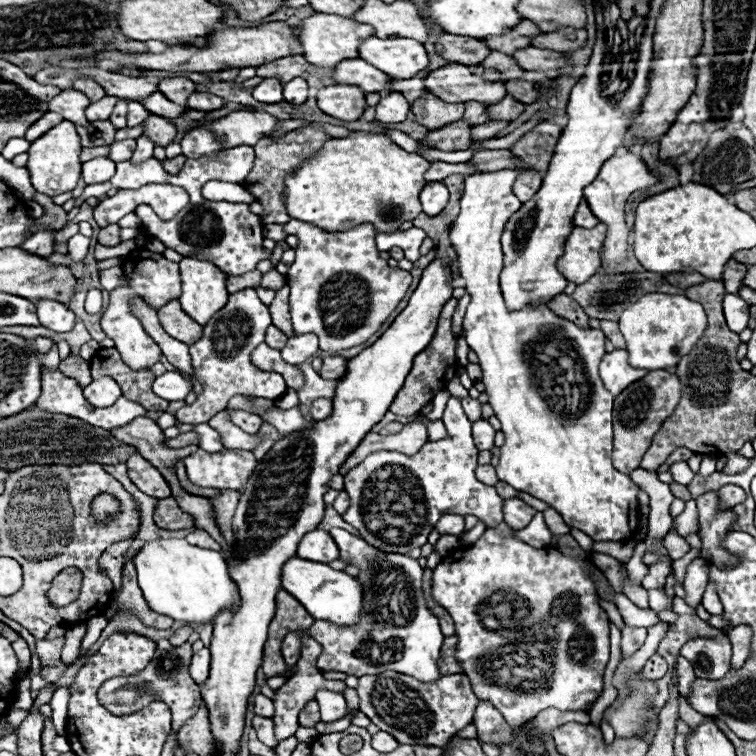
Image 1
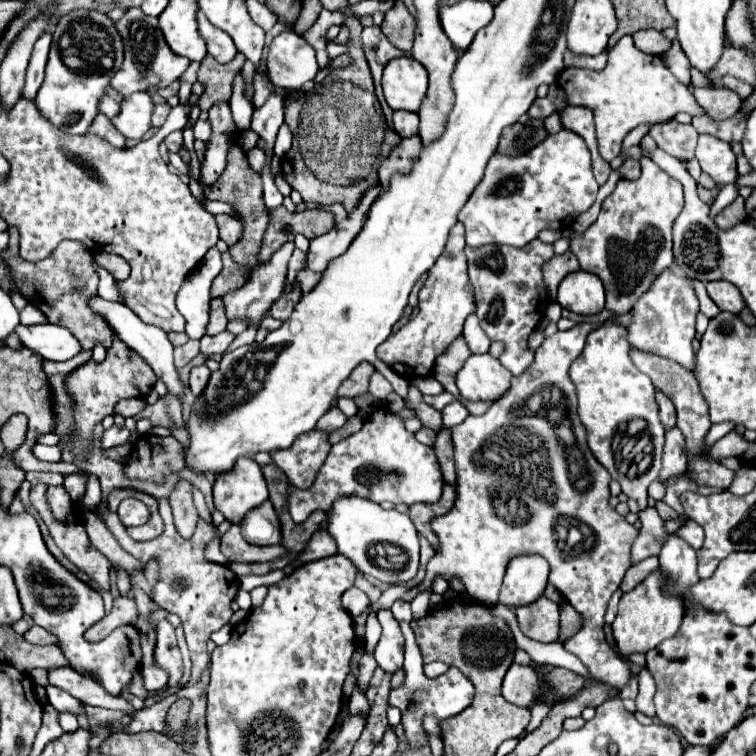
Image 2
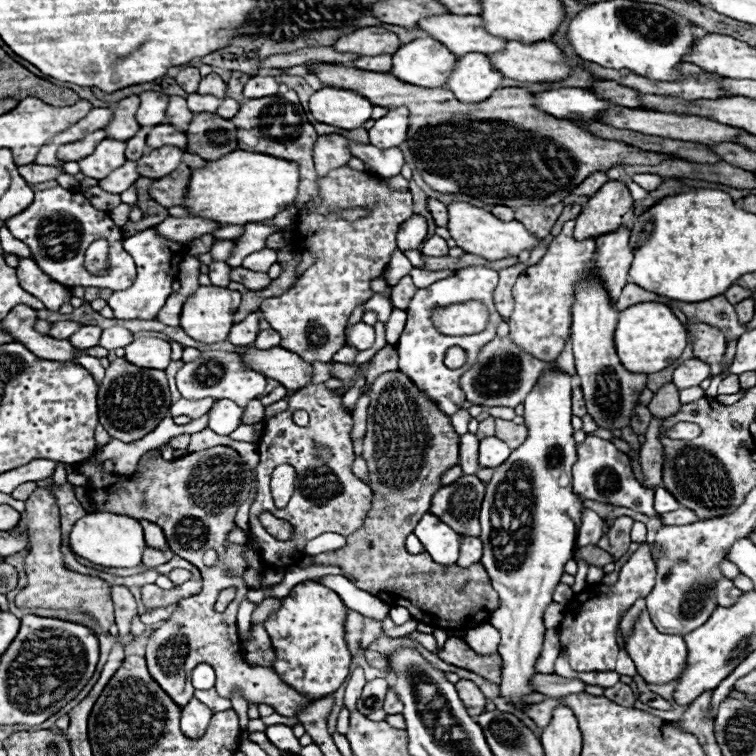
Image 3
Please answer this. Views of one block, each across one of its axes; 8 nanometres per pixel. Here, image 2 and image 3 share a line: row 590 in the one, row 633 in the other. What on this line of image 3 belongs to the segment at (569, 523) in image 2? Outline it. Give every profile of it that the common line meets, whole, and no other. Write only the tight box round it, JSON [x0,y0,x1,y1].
[406,542,656,672]

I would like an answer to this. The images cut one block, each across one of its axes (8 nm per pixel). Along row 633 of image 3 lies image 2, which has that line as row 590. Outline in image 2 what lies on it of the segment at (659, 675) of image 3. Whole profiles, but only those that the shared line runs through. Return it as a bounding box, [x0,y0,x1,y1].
[612,570,682,658]

